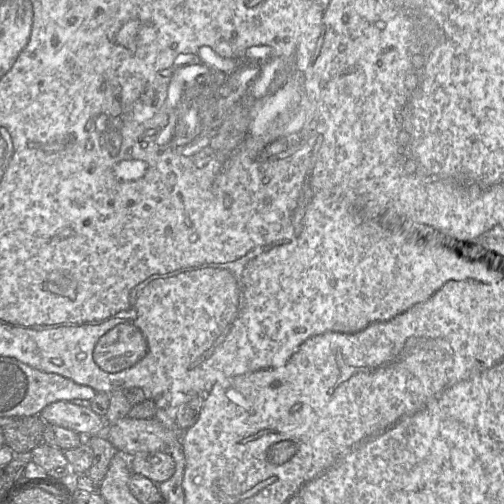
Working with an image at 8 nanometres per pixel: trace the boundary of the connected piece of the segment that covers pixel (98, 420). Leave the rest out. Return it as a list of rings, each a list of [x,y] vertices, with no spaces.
[[[60,400],[47,405],[39,415],[45,423],[73,430],[83,437],[105,436],[105,418],[90,407]]]

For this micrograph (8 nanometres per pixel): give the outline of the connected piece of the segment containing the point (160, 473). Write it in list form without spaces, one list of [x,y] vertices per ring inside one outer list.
[[[138,452],[129,457],[132,474],[142,475],[156,484],[168,480],[175,471],[175,462],[168,452]]]

